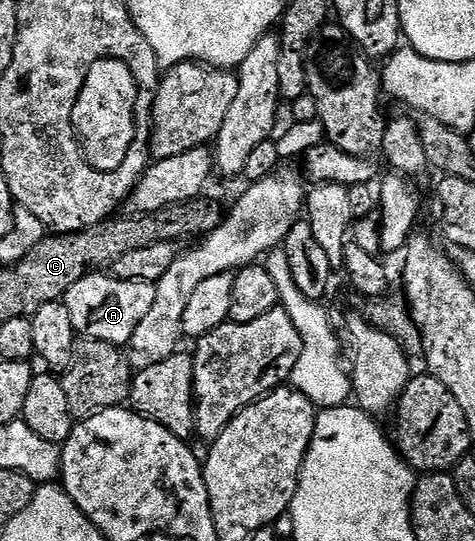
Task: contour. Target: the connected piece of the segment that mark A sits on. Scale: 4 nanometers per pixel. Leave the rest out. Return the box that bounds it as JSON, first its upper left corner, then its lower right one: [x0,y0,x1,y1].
[64,273,156,345]

